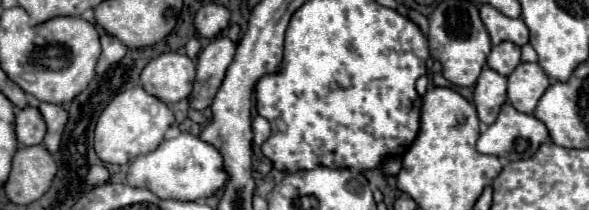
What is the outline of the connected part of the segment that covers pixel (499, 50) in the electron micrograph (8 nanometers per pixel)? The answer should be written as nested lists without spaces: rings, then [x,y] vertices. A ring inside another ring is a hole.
[[[502,42],[492,46],[488,56],[488,66],[502,76],[510,76],[510,72],[520,64],[520,48],[512,42]]]

